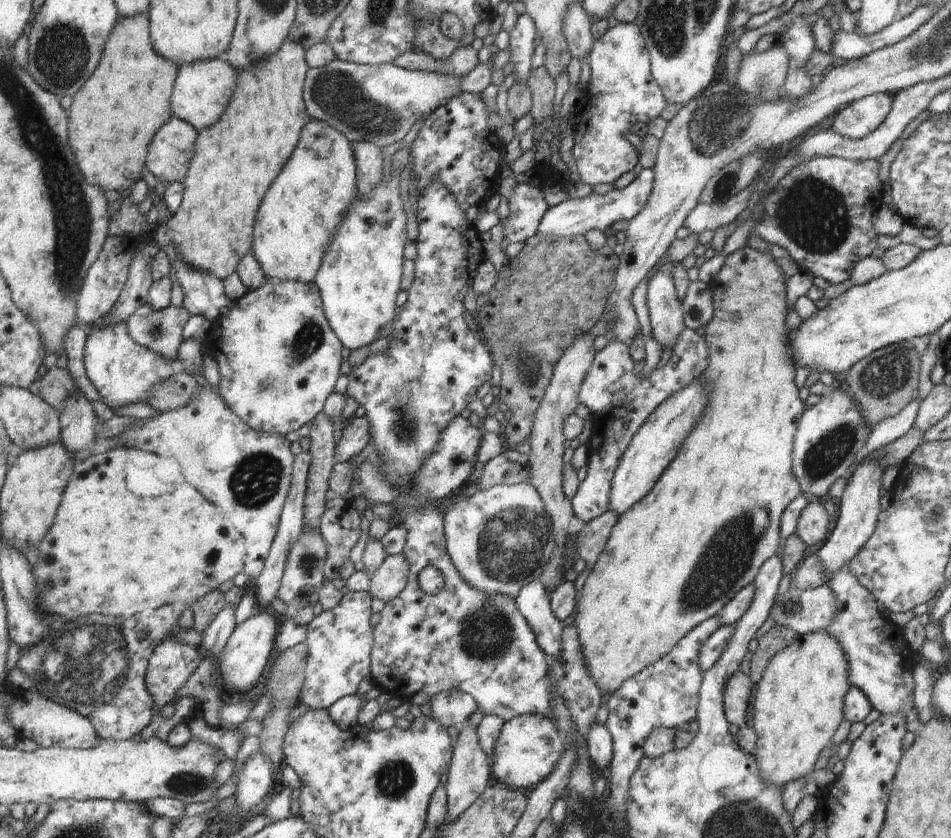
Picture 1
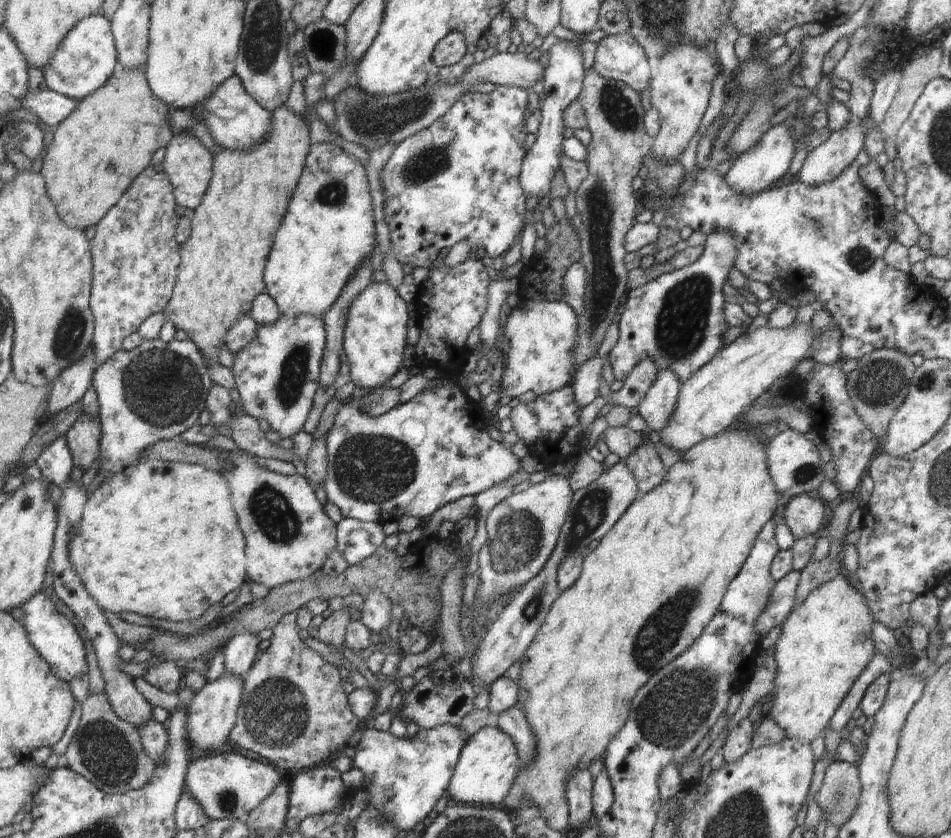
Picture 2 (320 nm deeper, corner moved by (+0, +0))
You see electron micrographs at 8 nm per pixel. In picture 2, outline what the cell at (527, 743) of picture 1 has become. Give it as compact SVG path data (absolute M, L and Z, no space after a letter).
M491 722L465 742L446 792L451 803L501 806L520 767L522 764L515 742L511 742L511 736Z

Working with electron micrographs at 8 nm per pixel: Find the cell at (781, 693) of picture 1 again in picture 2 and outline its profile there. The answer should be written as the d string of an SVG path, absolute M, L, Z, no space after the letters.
M844 571L810 591L799 604L794 605L786 620L781 624L781 635L775 643L777 675L772 694L774 705L770 718L783 728L788 739L808 741L829 726L830 719L850 688L875 655L872 636L873 615L860 588Z

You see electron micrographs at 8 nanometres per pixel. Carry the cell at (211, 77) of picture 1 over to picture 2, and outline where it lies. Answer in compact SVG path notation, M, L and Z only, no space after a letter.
M236 76L226 79L226 82L223 82L196 112L209 128L213 140L222 148L231 151L246 151L259 145L272 128L272 112L248 96L240 79Z

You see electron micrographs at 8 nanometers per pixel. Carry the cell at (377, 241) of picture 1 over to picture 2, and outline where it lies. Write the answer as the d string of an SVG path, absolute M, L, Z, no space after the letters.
M370 283L364 292L355 298L350 307L347 323L343 336L343 351L349 360L350 374L347 379L354 382L360 390L374 391L378 387L384 387L384 383L390 380L401 370L406 342L408 308L404 300L398 295L397 289L393 289L386 283Z

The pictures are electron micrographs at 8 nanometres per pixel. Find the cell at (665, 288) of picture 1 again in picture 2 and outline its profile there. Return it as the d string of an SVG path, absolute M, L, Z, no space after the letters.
M658 369L657 379L635 410L654 434L658 435L671 421L680 387L681 382L671 369Z

